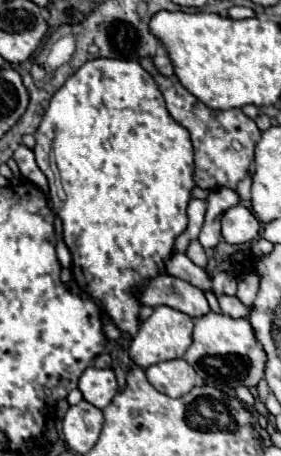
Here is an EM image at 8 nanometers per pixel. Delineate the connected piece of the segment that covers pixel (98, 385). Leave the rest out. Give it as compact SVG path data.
M87 367L83 377L79 379L79 389L85 401L89 401L91 405L99 409L105 409L117 393L115 373L111 369Z

